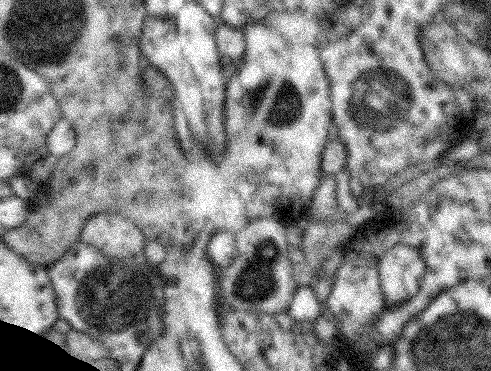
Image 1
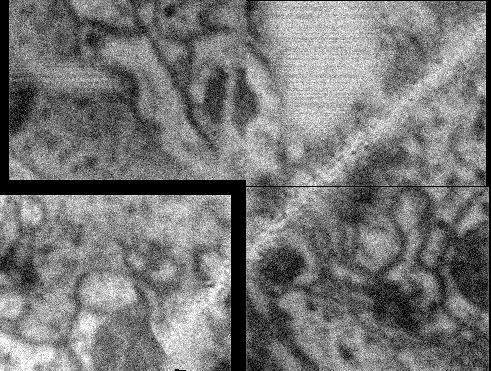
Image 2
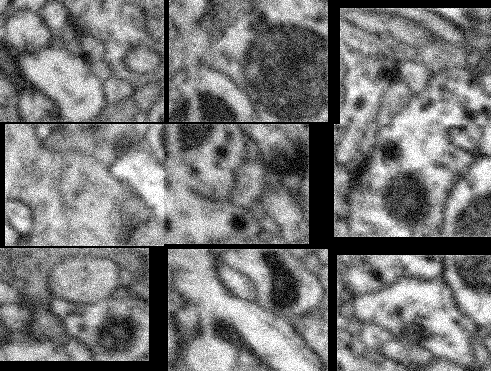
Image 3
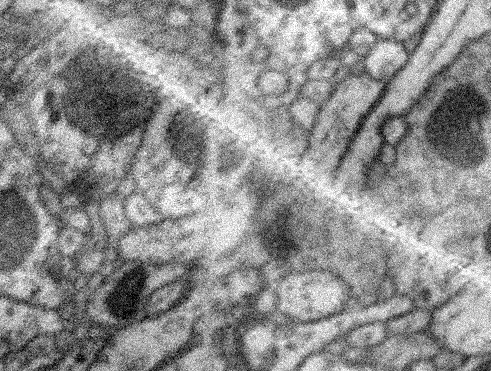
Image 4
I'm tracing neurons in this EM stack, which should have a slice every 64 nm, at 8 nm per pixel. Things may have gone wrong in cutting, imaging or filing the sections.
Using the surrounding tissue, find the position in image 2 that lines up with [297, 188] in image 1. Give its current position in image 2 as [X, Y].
[272, 175]

